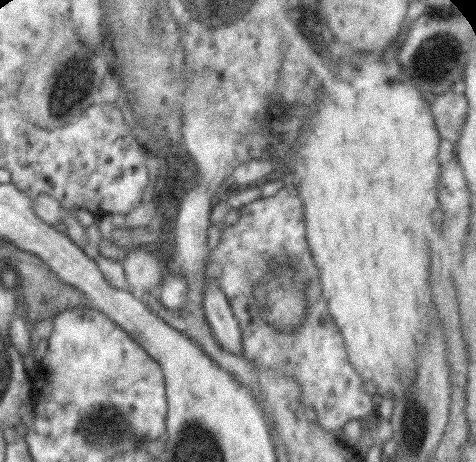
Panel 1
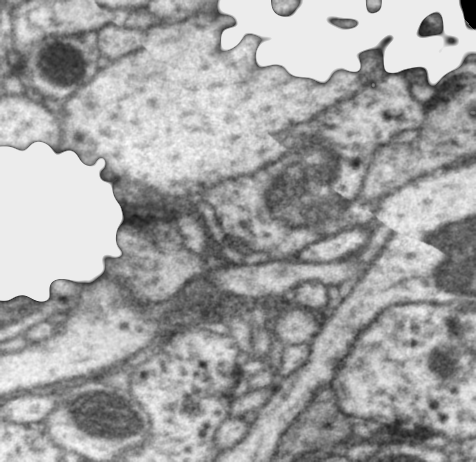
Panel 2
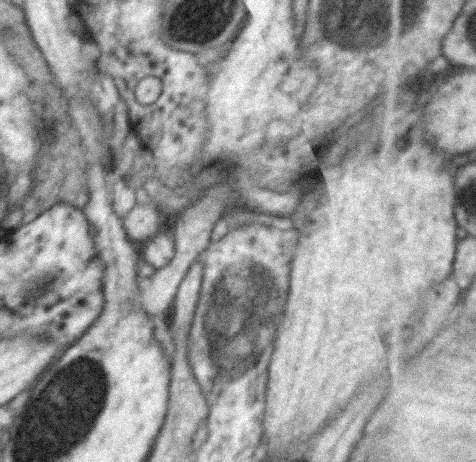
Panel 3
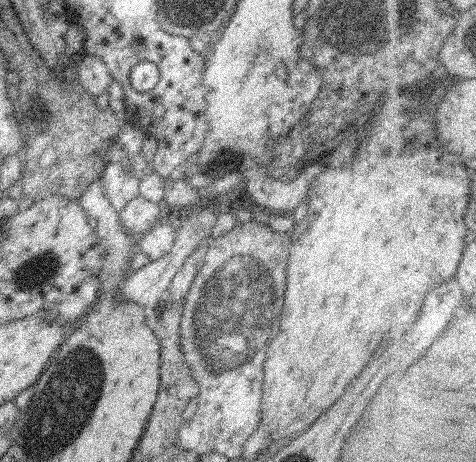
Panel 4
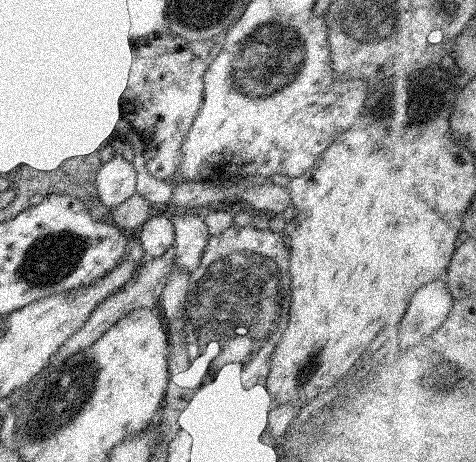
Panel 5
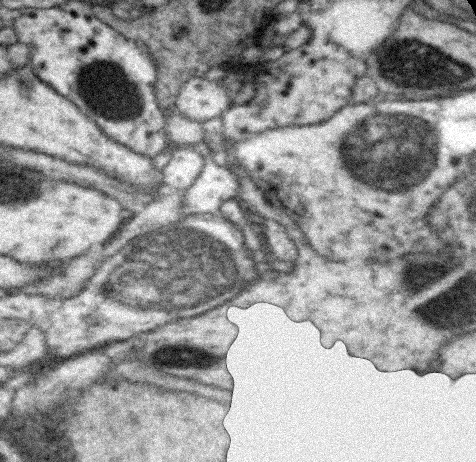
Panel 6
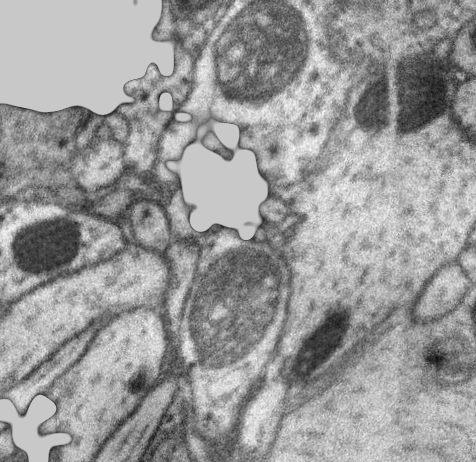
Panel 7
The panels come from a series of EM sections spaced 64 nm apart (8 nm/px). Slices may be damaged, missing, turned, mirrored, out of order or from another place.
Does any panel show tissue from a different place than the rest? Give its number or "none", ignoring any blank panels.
none

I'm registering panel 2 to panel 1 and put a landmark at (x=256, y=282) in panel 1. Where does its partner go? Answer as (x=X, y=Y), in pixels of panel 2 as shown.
(x=301, y=215)

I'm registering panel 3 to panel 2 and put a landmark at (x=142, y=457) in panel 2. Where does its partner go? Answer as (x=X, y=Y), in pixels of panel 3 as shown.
(x=145, y=20)

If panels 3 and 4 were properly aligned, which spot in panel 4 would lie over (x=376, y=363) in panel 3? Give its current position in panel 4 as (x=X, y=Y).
(x=367, y=358)

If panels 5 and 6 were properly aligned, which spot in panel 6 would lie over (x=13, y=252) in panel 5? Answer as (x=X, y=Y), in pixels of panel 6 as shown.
(x=89, y=51)

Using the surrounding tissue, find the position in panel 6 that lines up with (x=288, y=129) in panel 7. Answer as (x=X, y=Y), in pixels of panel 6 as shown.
(x=350, y=217)

